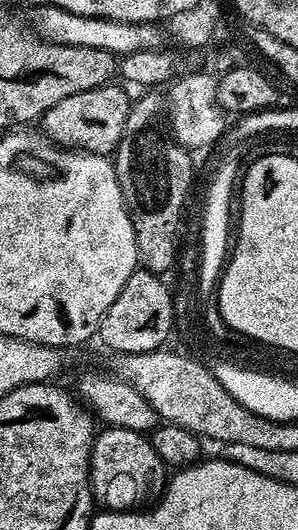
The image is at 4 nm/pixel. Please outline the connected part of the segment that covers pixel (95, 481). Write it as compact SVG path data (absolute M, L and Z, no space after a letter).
M106 426L95 435L90 451L90 491L103 509L111 512L141 509L157 501L166 491L167 483L168 466L143 433Z

